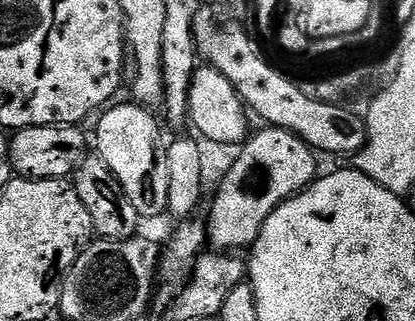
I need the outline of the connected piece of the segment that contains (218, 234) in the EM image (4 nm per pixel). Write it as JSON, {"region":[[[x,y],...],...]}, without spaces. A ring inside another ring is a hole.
{"region":[[[262,126],[259,129],[258,133],[255,131],[241,145],[242,153],[235,158],[234,165],[227,170],[226,177],[219,184],[214,201],[210,204],[210,218],[206,218],[204,222],[209,247],[219,254],[238,254],[253,248],[260,238],[264,222],[268,222],[268,214],[272,214],[272,210],[276,210],[276,206],[280,206],[288,198],[303,192],[307,186],[314,183],[320,172],[319,157],[314,149],[309,148],[294,132],[269,126]]]}

